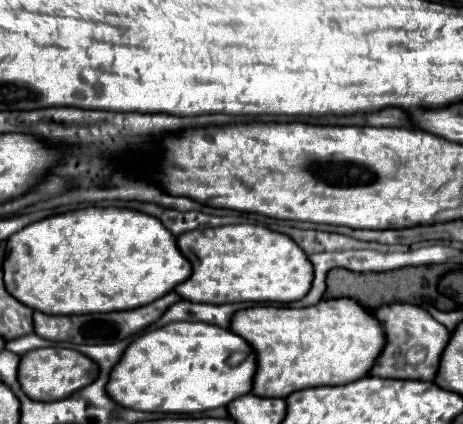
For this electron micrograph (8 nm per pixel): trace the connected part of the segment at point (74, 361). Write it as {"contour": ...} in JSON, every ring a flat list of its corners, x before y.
{"contour":[[37,348,37,350,31,350,31,352,21,356,17,378,19,378,21,390,31,400,51,402,51,400,61,400,63,396,69,396,71,392,91,384,91,380,95,380,97,374,99,374,99,370,97,370,95,362,89,360,87,356,83,356,77,350,69,350,69,348]]}

